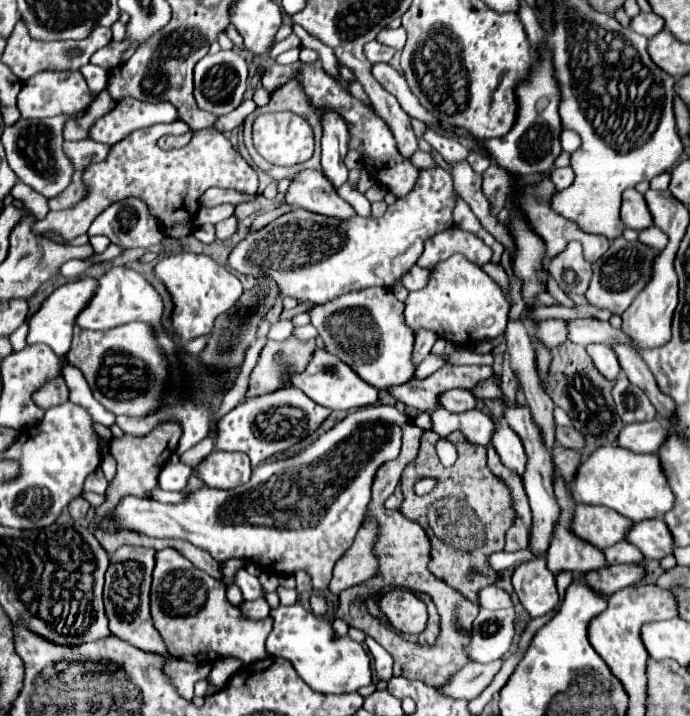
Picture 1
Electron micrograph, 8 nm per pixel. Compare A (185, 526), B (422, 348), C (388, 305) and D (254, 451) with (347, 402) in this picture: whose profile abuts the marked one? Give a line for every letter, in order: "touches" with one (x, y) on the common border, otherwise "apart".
A: touches (362, 406)
B: apart
C: touches (347, 365)
D: touches (311, 398)

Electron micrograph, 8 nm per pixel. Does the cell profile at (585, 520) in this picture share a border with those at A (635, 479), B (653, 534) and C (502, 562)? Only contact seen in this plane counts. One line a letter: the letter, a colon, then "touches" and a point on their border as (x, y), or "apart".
A: touches (609, 508)
B: touches (629, 531)
C: apart

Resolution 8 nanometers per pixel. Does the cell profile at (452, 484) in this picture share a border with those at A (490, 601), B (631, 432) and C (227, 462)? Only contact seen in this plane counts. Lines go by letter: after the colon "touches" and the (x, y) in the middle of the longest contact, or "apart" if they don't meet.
A: touches (481, 589)
B: apart
C: apart

